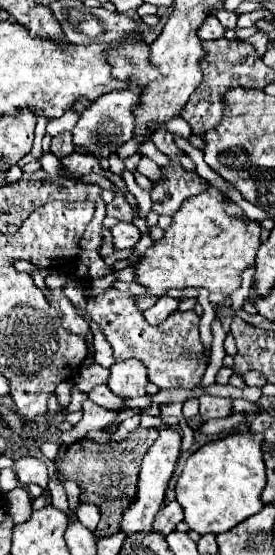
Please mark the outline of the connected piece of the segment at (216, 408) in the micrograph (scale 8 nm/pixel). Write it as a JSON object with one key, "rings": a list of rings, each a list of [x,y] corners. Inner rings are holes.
{"rings":[[[201,396],[199,398],[199,414],[203,420],[211,418],[225,418],[231,414],[231,398],[221,398],[221,396]]]}

